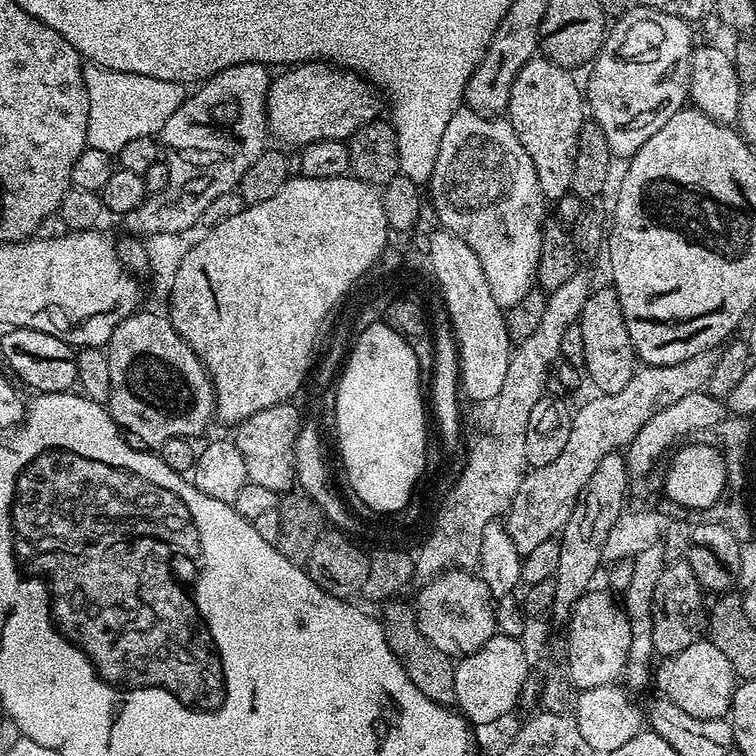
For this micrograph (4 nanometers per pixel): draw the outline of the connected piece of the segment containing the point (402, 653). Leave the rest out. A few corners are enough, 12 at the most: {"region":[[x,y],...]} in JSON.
{"region":[[411,603],[383,608],[384,637],[426,698],[455,705],[453,657],[422,634]]}

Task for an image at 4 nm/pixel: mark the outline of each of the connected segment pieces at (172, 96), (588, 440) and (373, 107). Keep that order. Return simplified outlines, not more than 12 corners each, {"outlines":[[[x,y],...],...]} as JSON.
{"outlines":[[[84,64],[88,147],[119,154],[182,106],[175,79]],[[720,352],[637,367],[572,412],[558,458],[506,513],[521,558],[563,532],[590,474],[658,411],[707,385]],[[327,62],[273,75],[281,145],[347,141],[377,119],[377,89]]]}

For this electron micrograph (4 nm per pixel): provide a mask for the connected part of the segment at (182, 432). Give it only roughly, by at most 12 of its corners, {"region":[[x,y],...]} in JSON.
{"region":[[167,315],[106,342],[108,412],[144,446],[196,438],[208,374]]}

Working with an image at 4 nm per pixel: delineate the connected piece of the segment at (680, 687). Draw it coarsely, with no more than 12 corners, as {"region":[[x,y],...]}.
{"region":[[707,638],[654,668],[678,710],[725,719],[738,677]]}

